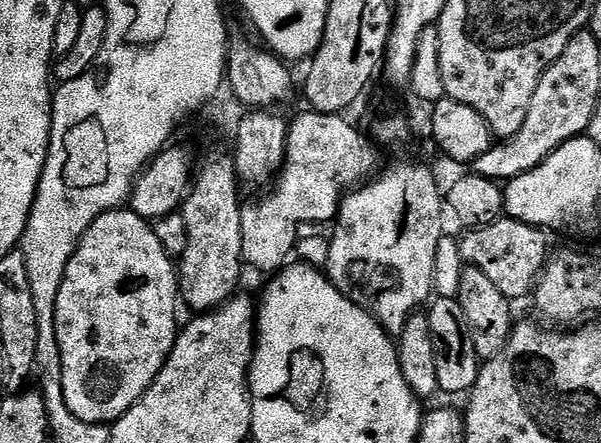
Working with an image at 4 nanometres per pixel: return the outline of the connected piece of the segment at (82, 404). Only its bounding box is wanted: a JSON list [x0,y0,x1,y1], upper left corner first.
[56,208,180,424]

